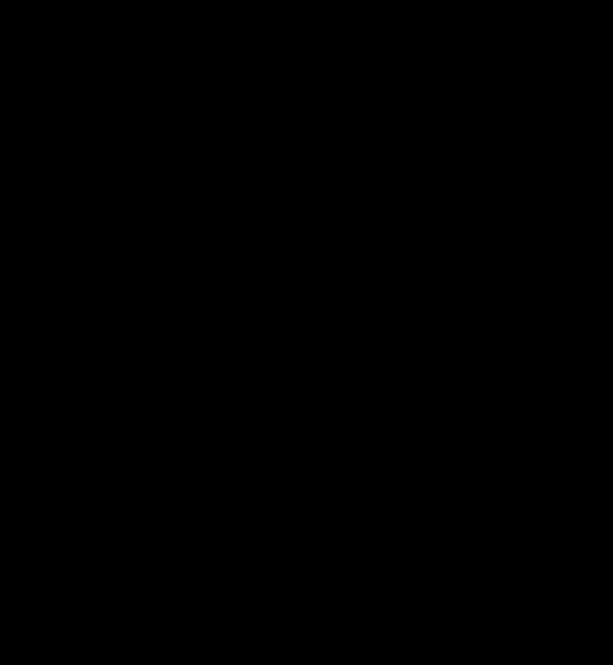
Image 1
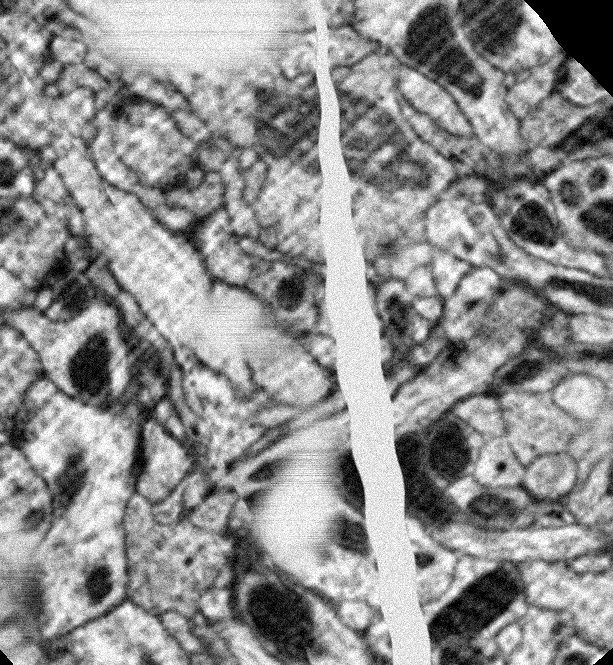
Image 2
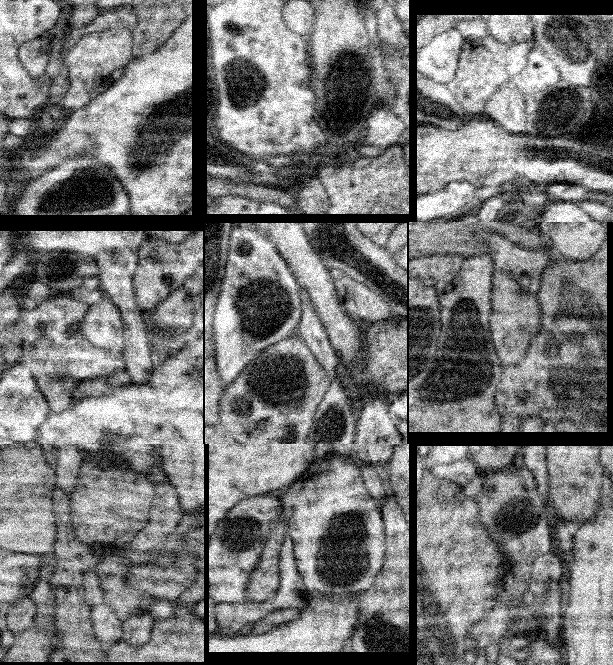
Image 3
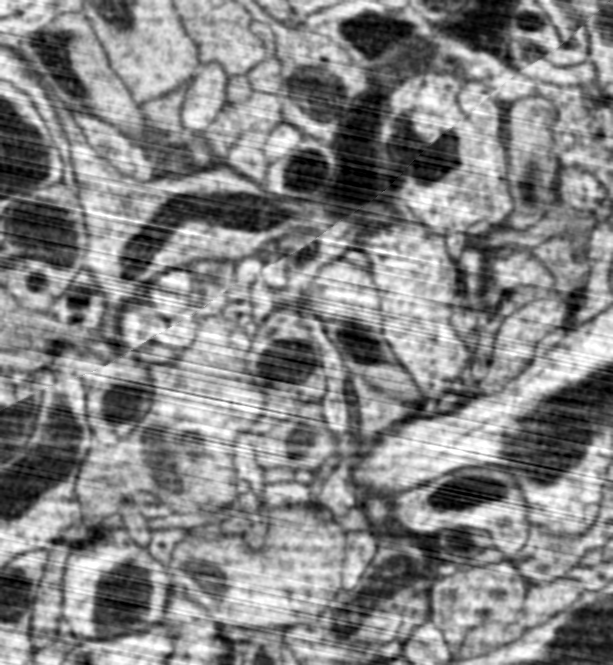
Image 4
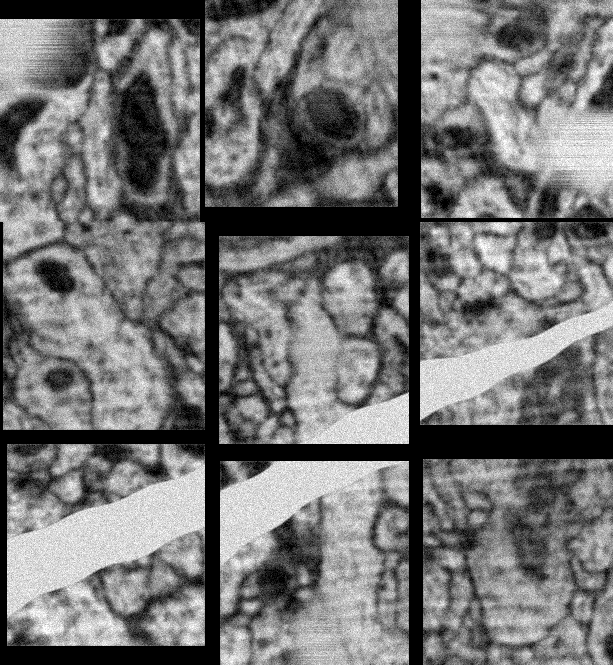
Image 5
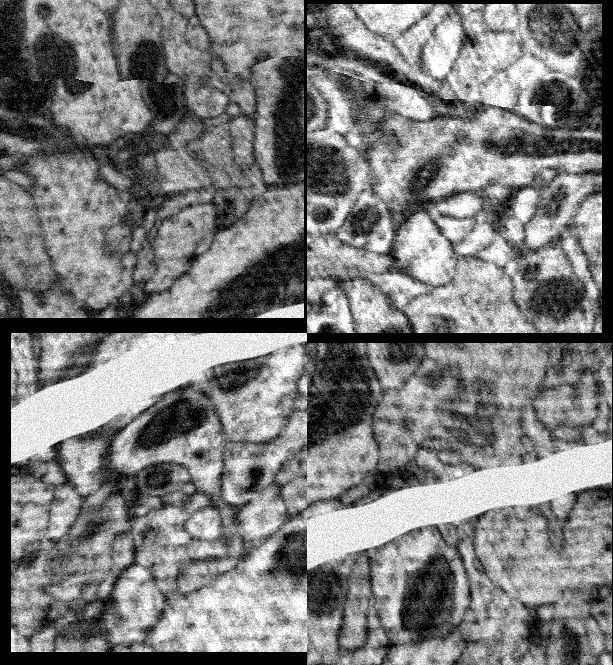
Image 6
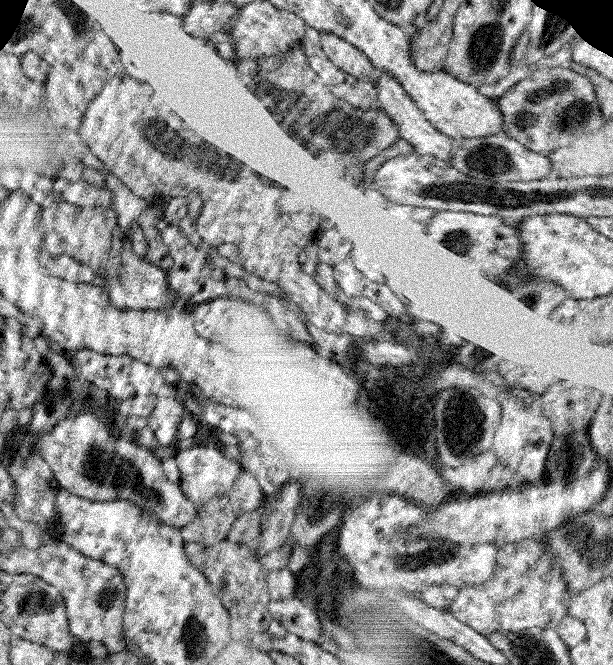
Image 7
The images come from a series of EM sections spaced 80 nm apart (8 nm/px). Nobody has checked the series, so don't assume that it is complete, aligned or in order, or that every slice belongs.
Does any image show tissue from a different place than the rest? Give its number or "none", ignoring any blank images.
none

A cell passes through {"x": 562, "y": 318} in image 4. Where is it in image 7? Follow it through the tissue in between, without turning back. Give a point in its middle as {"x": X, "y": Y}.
{"x": 204, "y": 473}

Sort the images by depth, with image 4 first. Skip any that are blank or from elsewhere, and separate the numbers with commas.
4, 6, 3, 2, 5, 7

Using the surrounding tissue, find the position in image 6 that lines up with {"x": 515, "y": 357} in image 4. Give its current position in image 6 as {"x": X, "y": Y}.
{"x": 179, "y": 253}

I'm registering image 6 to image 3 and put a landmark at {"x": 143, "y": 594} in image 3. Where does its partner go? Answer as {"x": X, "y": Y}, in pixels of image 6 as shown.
{"x": 45, "y": 605}

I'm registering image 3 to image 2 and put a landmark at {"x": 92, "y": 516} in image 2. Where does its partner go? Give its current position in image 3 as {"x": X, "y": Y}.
{"x": 182, "y": 74}

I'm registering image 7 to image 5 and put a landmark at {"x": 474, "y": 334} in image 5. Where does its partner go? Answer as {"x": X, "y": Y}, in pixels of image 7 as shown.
{"x": 287, "y": 230}

